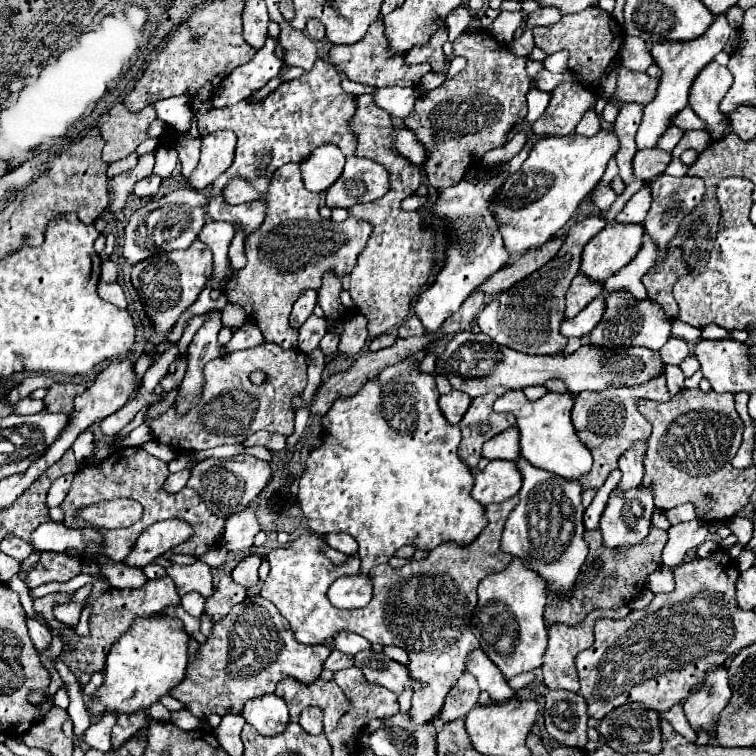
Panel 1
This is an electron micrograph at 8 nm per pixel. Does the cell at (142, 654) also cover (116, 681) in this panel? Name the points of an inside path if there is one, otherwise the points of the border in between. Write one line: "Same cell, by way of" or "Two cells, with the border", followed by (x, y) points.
Same cell, by way of (116, 663)

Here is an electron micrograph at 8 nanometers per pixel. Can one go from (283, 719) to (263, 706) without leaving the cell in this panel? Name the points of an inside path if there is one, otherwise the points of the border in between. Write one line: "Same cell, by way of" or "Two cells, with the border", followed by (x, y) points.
Same cell, by way of (283, 718)

